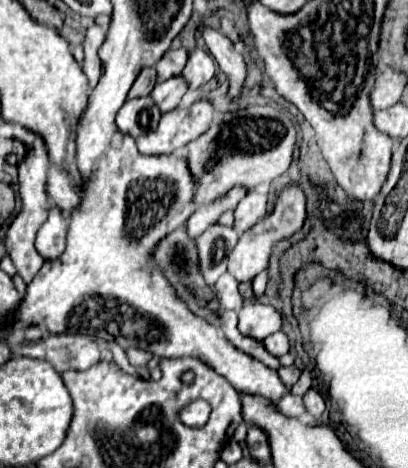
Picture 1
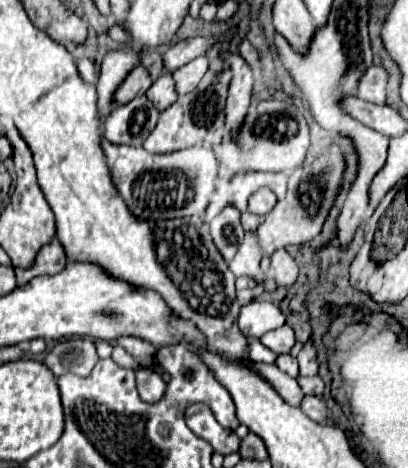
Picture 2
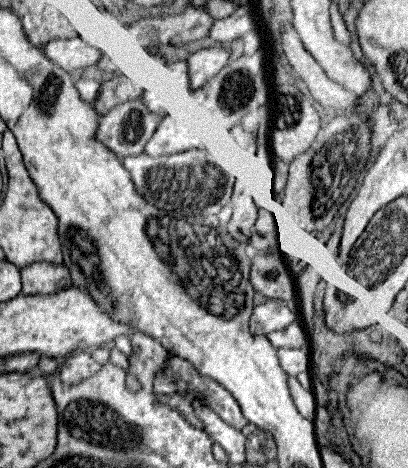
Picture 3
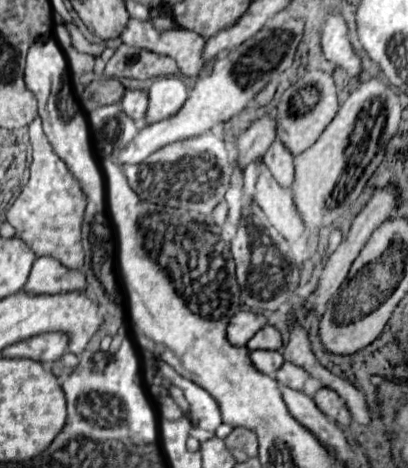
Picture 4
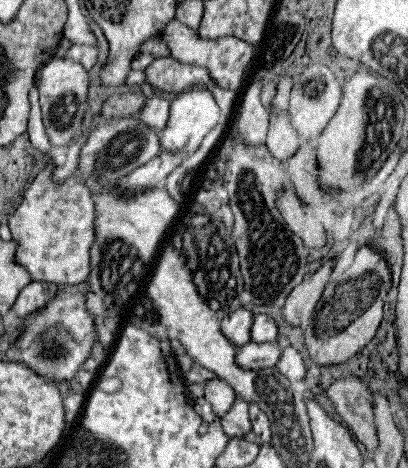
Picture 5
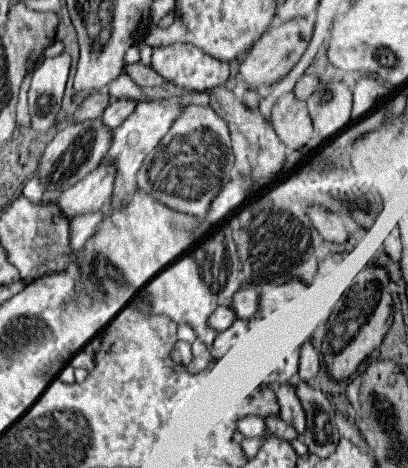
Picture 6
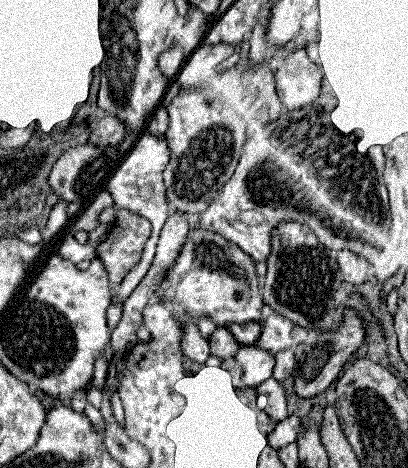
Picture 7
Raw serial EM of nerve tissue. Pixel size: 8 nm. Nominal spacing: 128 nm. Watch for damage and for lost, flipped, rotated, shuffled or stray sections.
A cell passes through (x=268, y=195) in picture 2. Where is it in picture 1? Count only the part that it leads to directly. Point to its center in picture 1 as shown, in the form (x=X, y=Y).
(x=252, y=210)

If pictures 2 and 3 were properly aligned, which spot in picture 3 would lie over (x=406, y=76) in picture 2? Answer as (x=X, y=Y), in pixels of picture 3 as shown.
(x=400, y=73)

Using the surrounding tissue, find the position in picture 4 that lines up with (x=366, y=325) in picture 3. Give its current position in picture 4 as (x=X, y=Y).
(x=378, y=322)

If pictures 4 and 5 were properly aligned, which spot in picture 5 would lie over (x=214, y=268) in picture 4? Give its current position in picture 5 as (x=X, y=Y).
(x=215, y=259)

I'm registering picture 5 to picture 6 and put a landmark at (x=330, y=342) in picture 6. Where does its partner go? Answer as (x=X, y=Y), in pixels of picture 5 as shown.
(x=308, y=345)

